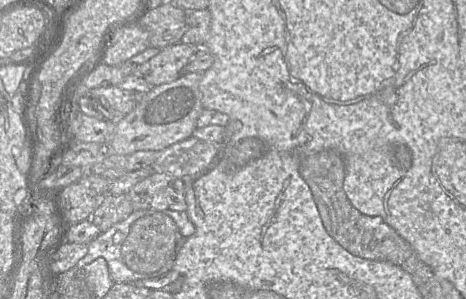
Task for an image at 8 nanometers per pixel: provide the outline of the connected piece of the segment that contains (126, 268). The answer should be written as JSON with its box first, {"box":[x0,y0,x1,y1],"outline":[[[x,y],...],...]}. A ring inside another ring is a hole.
{"box":[77,209,186,283],"outline":[[[144,209],[133,211],[126,219],[100,233],[88,244],[88,253],[77,266],[83,268],[97,258],[107,262],[114,283],[136,282],[162,276],[169,272],[186,238],[174,220],[164,212]]]}

